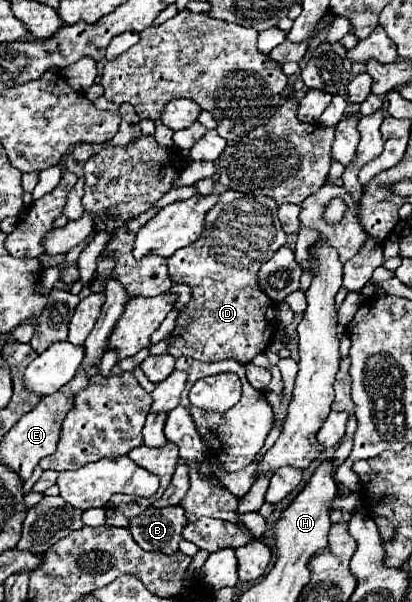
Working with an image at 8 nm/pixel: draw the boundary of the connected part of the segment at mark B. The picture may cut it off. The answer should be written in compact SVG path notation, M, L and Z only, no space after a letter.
M149 507L143 515L131 519L129 531L141 549L173 555L179 549L181 531L185 525L187 517L183 507Z

